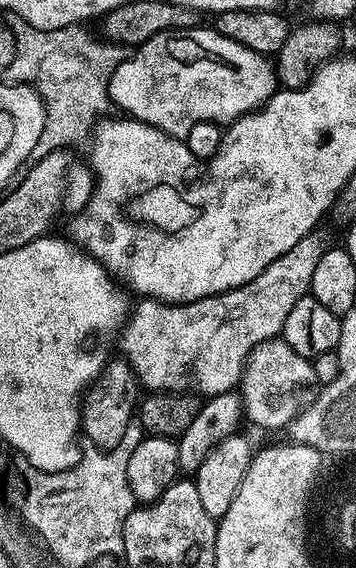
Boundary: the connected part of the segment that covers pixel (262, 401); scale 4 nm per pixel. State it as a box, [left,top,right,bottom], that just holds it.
[238,338,316,429]

